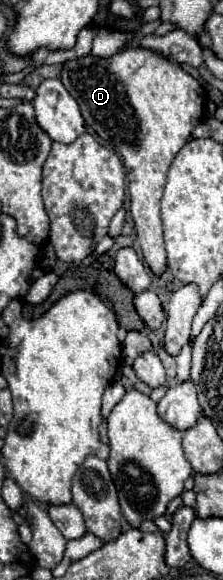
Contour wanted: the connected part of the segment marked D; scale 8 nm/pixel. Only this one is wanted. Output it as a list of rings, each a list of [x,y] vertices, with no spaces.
[[[127,47],[115,53],[109,59],[99,59],[95,55],[87,55],[83,59],[73,59],[63,65],[61,81],[65,89],[77,99],[81,107],[81,115],[85,123],[121,157],[127,169],[129,195],[131,195],[131,217],[135,221],[137,239],[143,251],[143,257],[155,275],[161,275],[167,267],[165,245],[163,245],[163,227],[159,217],[159,201],[163,195],[165,179],[173,157],[179,149],[191,139],[191,129],[199,125],[205,117],[205,89],[193,79],[187,71],[181,69],[175,61],[165,59],[161,53],[143,49],[143,47]]]

